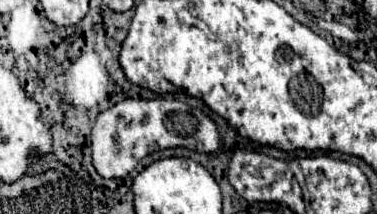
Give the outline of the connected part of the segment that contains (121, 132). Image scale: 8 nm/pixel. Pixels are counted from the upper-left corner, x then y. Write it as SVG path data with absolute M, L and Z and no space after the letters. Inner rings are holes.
M125 99L103 111L91 131L93 165L105 179L127 177L147 154L159 147L187 147L199 153L199 143L209 143L207 153L219 153L223 147L219 127L203 111L175 99Z

